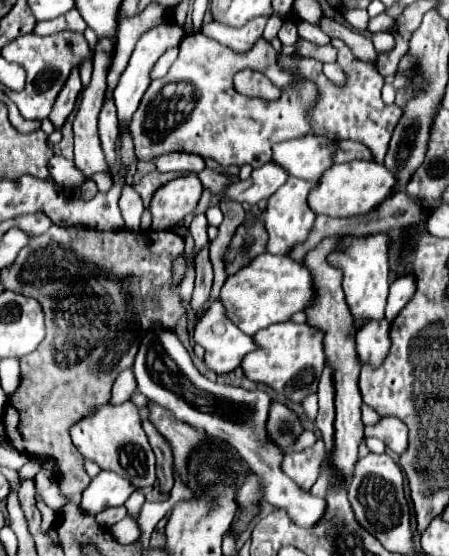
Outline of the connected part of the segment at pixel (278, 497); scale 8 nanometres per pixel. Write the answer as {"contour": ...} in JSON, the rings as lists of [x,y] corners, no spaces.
{"contour":[[[156,325],[150,333],[144,335],[136,361],[134,375],[138,381],[138,391],[144,393],[150,401],[170,409],[180,421],[206,431],[212,437],[228,441],[246,461],[246,465],[258,473],[264,481],[264,501],[284,509],[288,517],[304,529],[312,529],[326,513],[326,499],[302,491],[292,479],[280,471],[282,451],[268,439],[264,423],[268,419],[270,395],[266,391],[246,391],[242,387],[222,385],[206,379],[192,363],[188,351],[178,341],[176,333]]]}

